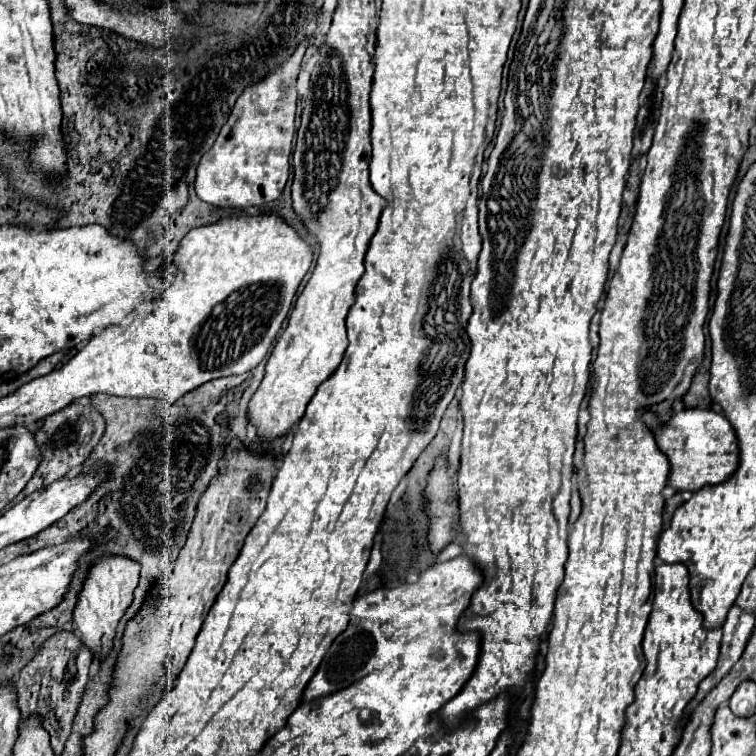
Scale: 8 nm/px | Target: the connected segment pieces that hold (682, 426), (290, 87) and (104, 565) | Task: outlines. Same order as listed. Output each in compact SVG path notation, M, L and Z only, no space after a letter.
M682 409L662 423L654 411L644 411L642 421L654 431L656 443L670 461L668 485L676 491L698 491L708 483L722 483L738 467L738 441L728 419L712 409Z
M308 33L292 51L292 55L270 71L260 81L248 85L238 97L224 123L216 143L206 155L202 155L194 189L196 195L216 207L260 207L276 201L288 181L290 153L294 139L294 111L296 111L296 81L304 61L304 53L310 47L312 33Z
M102 555L98 557L84 579L82 591L78 593L78 603L74 607L74 627L80 633L82 641L104 659L112 647L116 635L116 625L124 615L126 607L132 603L132 591L138 585L140 563L126 555Z

